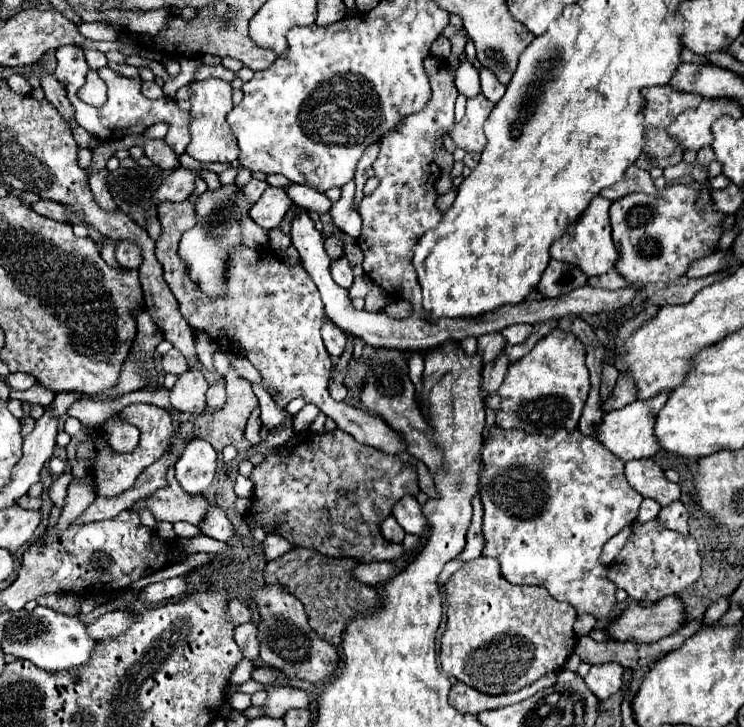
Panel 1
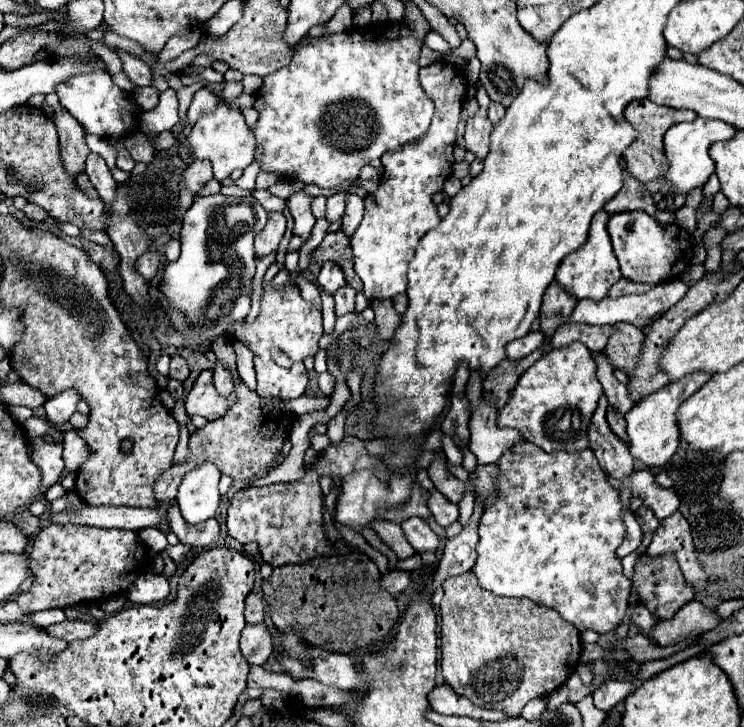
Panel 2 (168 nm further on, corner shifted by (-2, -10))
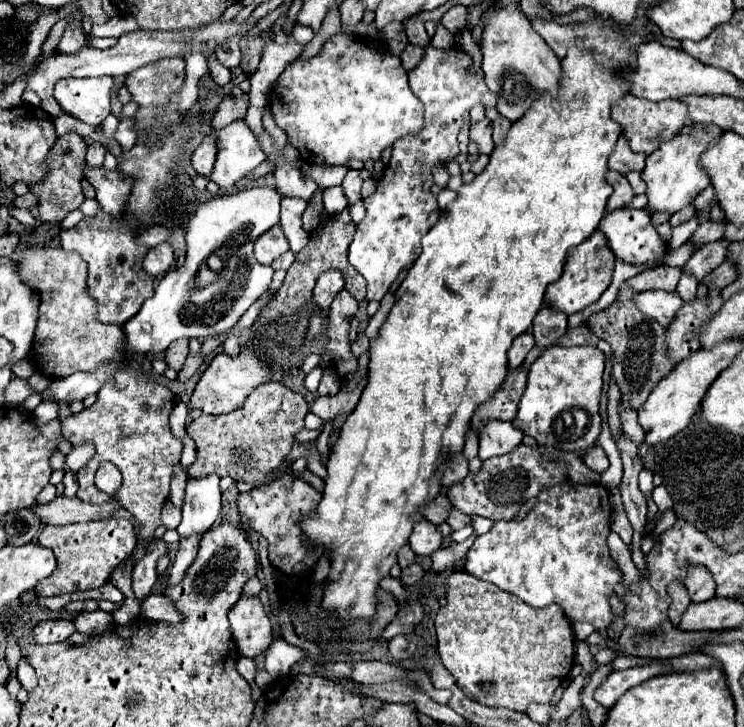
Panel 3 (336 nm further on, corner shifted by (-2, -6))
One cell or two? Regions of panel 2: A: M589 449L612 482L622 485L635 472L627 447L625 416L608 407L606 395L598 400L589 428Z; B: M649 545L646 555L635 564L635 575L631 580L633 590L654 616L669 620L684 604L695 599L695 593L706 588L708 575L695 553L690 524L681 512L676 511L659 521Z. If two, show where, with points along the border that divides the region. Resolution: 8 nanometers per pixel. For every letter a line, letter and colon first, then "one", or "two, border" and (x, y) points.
A: two, border (608, 407), (605, 418), (609, 429), (626, 444)
B: two, border (646, 555), (670, 553), (675, 558), (685, 582), (695, 592)

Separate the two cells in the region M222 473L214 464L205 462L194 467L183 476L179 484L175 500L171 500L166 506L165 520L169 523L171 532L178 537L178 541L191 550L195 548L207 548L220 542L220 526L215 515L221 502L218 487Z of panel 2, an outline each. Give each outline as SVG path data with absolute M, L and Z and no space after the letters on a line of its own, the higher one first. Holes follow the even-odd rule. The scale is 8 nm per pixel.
M205 462L183 476L176 503L186 523L201 524L215 519L221 495L218 487L222 473L214 464Z
M176 499L166 506L165 520L168 521L171 532L178 537L179 543L189 546L191 550L211 547L220 542L220 526L217 520L209 519L201 524L186 523Z

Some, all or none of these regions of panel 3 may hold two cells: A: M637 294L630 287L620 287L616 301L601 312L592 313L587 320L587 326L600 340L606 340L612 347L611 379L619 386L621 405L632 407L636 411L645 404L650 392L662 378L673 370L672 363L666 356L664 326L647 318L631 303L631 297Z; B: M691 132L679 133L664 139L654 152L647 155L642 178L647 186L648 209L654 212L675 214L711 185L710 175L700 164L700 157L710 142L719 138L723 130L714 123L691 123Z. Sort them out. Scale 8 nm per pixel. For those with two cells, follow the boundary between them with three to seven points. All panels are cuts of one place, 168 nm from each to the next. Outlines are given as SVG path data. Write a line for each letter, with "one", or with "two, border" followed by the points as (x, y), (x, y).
A: one
B: one

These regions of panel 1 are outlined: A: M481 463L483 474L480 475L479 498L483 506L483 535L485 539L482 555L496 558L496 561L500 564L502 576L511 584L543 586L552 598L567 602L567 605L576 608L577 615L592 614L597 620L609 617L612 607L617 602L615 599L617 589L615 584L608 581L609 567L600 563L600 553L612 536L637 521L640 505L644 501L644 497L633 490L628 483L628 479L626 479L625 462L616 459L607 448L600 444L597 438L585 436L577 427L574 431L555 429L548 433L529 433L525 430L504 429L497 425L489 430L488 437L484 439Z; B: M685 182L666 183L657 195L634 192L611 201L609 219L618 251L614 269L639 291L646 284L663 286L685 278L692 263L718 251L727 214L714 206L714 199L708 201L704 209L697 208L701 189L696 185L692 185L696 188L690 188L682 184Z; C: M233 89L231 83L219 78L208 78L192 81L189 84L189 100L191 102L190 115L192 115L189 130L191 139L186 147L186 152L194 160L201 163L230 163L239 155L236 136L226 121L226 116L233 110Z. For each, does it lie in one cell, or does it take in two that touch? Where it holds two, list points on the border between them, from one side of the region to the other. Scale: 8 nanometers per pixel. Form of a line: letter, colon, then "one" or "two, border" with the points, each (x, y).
A: one
B: one
C: one

